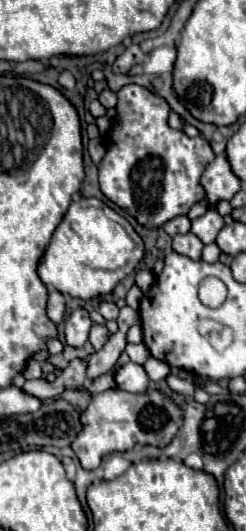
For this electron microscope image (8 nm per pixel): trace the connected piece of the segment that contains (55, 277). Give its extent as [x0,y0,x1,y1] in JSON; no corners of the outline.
[38,197,144,299]

